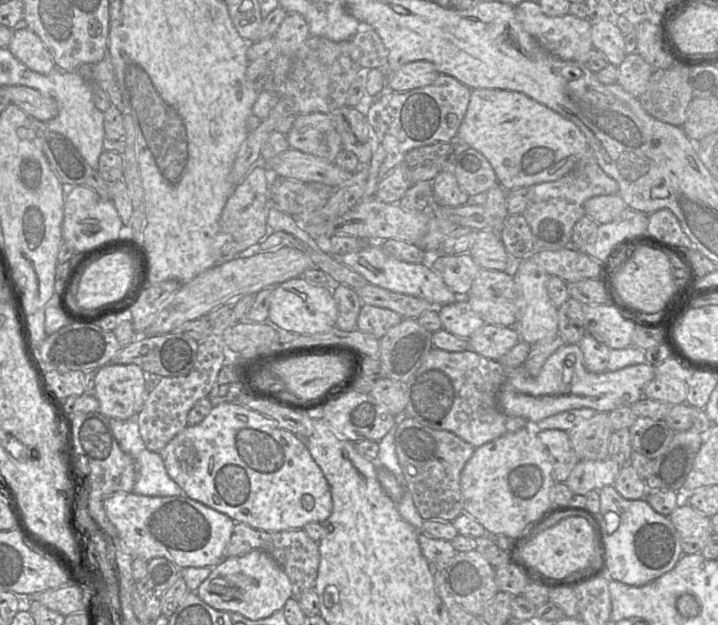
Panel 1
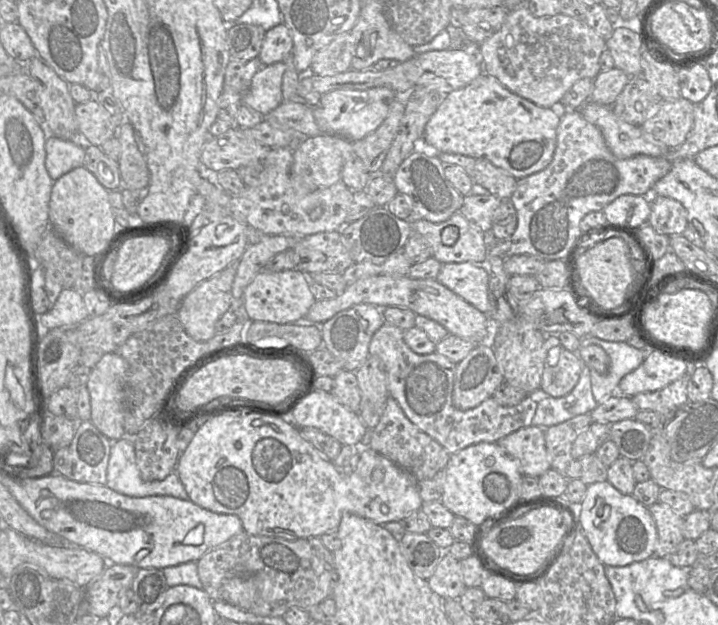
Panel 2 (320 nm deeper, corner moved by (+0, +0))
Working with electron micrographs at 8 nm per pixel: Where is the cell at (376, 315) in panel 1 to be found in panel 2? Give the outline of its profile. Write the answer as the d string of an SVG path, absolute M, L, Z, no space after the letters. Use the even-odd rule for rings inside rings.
M384 323L371 338L369 355L377 356L383 363L390 397L397 401L412 423L439 442L449 454L480 442L497 442L520 428L532 425L537 402L530 396L515 406L502 406L490 397L472 409L457 409L452 401L457 364L437 352L415 353L404 342L403 334L400 328Z

